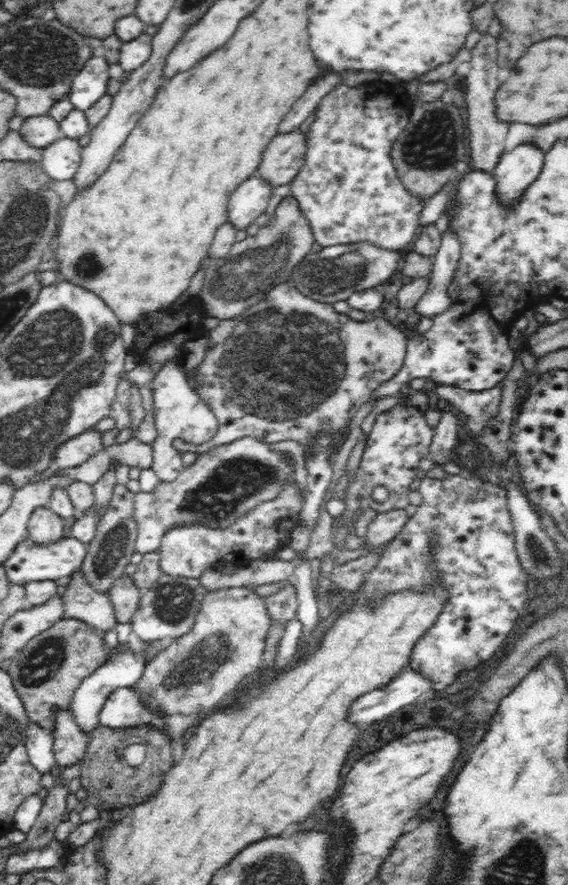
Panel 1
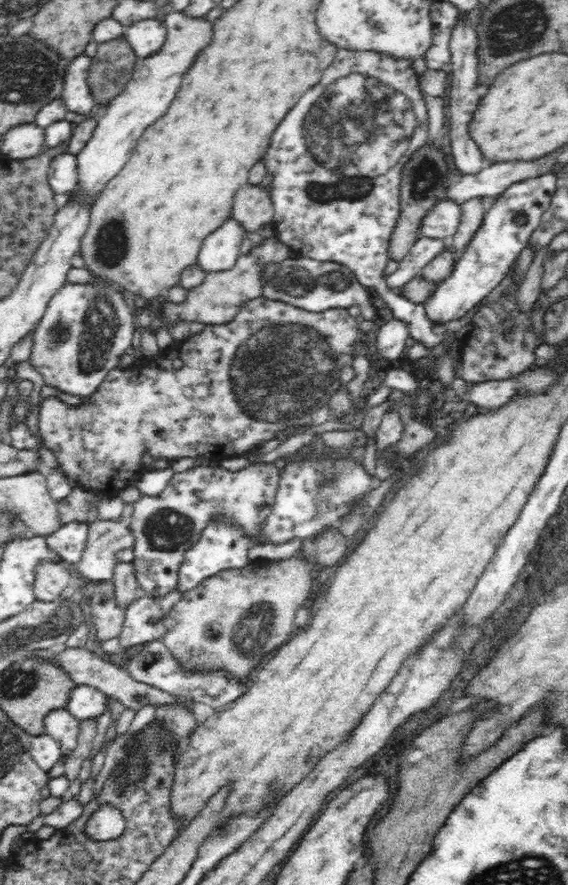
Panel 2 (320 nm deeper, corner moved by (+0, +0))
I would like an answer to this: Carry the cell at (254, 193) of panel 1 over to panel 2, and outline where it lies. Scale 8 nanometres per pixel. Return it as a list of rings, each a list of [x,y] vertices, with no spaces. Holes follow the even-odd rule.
[[[231,215],[204,238],[196,262],[208,273],[229,269],[239,257],[242,240],[247,235],[246,225]]]

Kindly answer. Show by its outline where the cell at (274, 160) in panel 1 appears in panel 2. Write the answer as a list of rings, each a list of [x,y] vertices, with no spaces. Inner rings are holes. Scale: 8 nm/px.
[[[246,182],[236,192],[231,215],[246,225],[246,232],[250,234],[264,224],[272,224],[274,212],[270,185]]]

